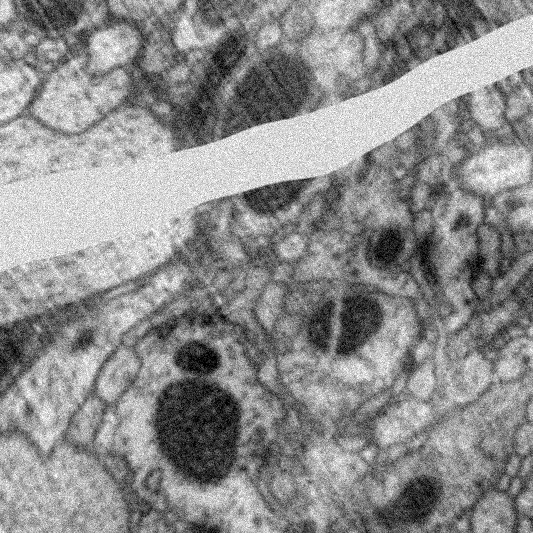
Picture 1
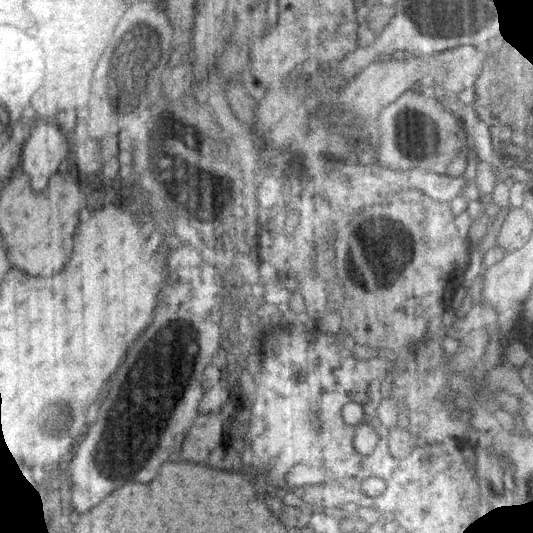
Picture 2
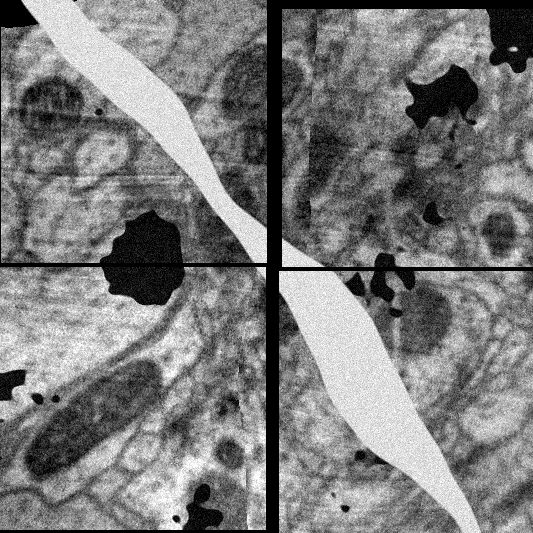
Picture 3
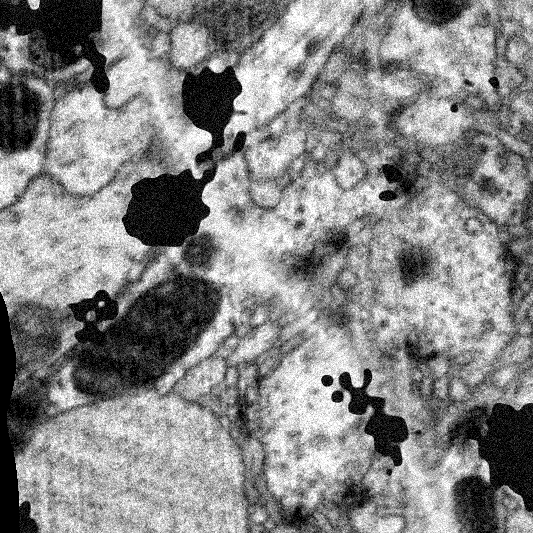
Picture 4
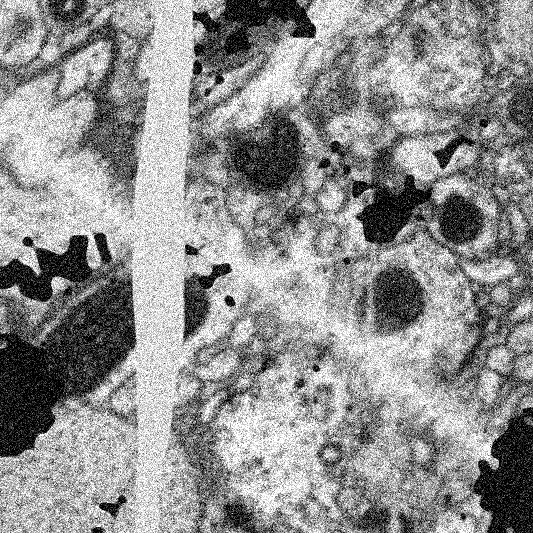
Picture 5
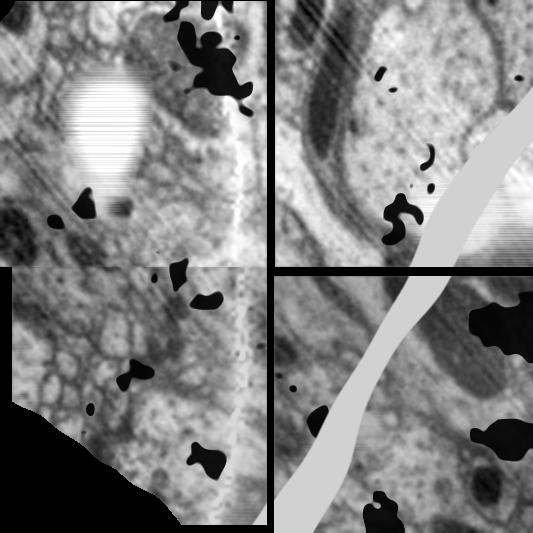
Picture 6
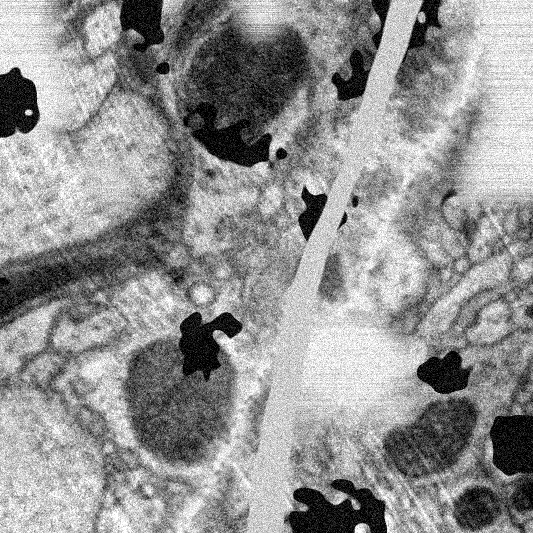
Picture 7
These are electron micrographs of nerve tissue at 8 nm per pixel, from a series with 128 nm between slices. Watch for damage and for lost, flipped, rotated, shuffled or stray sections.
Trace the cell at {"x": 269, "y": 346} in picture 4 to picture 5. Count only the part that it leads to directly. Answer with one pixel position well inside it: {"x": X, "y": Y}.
{"x": 224, "y": 364}

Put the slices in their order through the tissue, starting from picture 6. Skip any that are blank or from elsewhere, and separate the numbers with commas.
6, 7, 1, 3, 2, 5, 4

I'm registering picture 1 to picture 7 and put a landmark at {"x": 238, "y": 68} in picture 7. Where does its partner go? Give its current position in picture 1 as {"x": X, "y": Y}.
{"x": 269, "y": 87}

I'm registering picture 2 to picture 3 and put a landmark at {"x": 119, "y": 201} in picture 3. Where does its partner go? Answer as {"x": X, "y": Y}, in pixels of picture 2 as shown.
{"x": 81, "y": 185}

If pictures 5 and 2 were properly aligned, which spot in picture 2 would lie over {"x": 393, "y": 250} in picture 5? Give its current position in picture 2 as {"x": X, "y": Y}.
{"x": 362, "y": 208}

